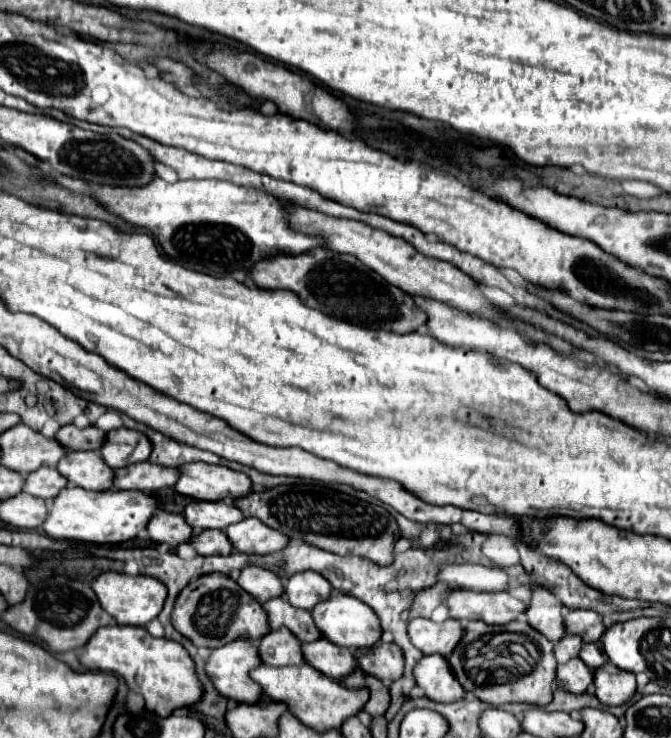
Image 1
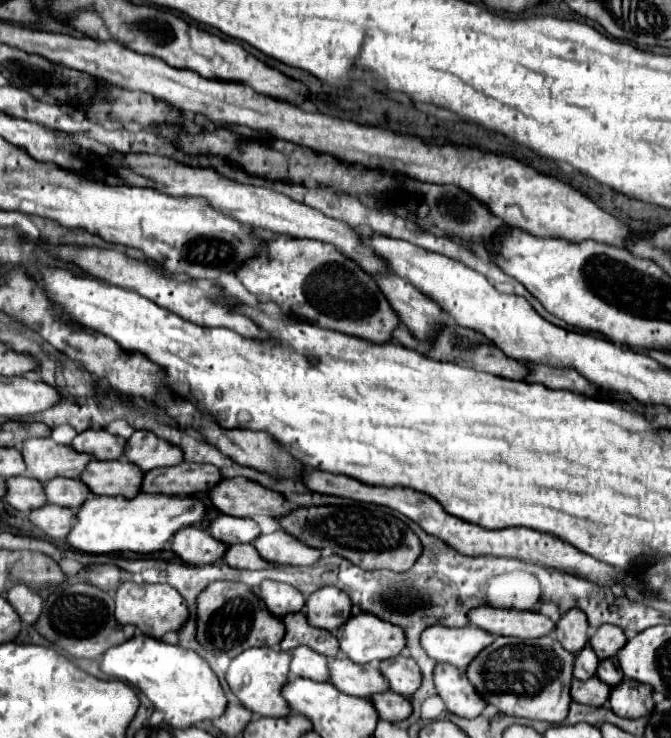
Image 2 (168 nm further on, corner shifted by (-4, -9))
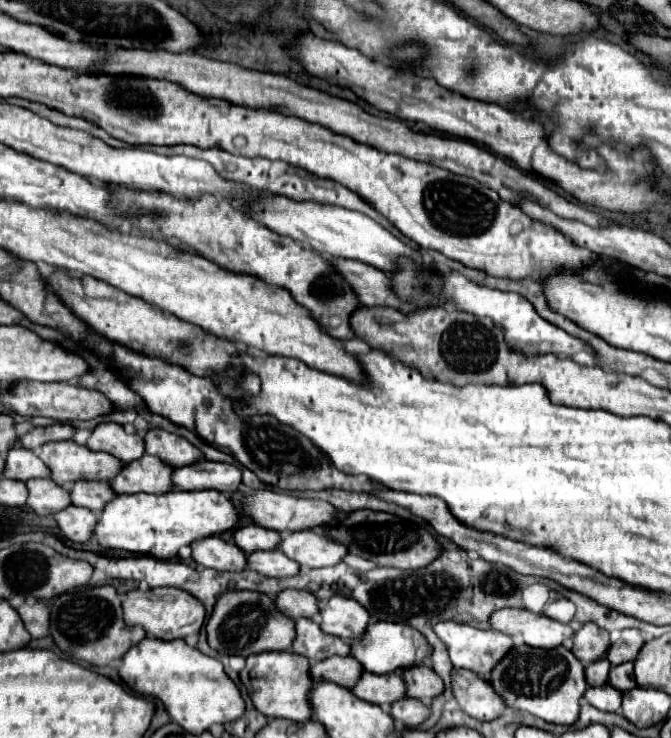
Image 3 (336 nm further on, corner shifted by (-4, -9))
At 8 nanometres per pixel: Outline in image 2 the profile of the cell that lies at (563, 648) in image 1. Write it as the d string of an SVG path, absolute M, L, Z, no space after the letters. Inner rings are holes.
M585 646L585 648L577 654L577 658L575 658L573 676L575 676L575 678L581 678L581 680L587 680L589 676L595 674L597 666L599 666L599 658L595 656L595 652L593 652L589 646Z

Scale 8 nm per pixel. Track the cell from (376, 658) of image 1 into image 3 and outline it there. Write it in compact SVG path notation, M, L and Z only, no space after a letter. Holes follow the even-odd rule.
M413 666L401 672L407 684L407 696L419 700L431 700L441 696L445 690L443 680L429 666Z

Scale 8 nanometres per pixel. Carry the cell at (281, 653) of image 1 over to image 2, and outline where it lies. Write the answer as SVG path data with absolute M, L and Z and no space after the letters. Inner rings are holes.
M299 646L291 650L291 676L295 678L311 678L317 682L327 680L327 658L313 652L307 646Z

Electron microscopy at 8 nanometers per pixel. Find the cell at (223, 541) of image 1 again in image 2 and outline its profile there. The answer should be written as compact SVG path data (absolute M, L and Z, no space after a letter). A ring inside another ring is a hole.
M231 544L227 546L227 552L223 554L223 562L231 568L249 568L249 570L261 570L269 568L271 564L265 562L257 550L251 544Z

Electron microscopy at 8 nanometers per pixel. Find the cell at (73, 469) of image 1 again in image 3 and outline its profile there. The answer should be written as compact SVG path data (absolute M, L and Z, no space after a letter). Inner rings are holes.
M143 456L127 464L113 480L111 488L117 494L137 494L137 492L169 492L171 490L171 464L163 464L157 456Z

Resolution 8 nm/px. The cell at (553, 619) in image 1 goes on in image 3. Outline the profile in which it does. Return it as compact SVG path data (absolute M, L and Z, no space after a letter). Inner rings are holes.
M585 624L579 632L575 632L571 652L583 664L589 664L589 662L595 662L599 658L605 658L607 644L611 644L607 630L601 630L595 624Z

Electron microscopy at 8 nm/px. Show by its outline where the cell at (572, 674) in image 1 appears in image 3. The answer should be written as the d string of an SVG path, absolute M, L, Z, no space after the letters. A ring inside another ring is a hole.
M605 684L605 686L587 688L585 700L587 700L591 706L595 706L597 710L617 712L617 710L619 710L619 704L621 704L621 700L623 700L623 694L621 694L617 688L611 688L609 684Z

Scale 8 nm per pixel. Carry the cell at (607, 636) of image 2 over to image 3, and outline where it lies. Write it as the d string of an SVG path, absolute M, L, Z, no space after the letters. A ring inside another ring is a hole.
M627 630L619 640L615 640L607 652L607 660L611 664L623 664L623 662L633 662L635 656L639 654L639 648L643 646L643 636L639 630Z

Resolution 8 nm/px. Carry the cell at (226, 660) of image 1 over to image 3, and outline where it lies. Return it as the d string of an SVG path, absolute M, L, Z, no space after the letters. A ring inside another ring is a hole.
M261 652L247 658L247 666L241 670L241 682L249 690L249 696L259 712L267 718L287 718L295 722L311 720L311 706L307 704L307 692L311 692L311 662L295 652Z

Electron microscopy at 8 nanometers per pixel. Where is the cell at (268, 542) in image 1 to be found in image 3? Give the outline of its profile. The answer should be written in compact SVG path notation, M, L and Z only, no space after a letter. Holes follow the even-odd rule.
M291 532L283 538L279 550L303 568L325 568L343 562L347 548L323 532Z

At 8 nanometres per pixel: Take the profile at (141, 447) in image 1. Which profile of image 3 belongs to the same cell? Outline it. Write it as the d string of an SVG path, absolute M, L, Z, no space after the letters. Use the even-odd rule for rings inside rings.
M159 428L147 432L145 452L159 456L161 460L169 462L171 466L187 466L187 464L195 464L205 458L203 452L199 452L199 448L195 448L185 438L159 430Z

